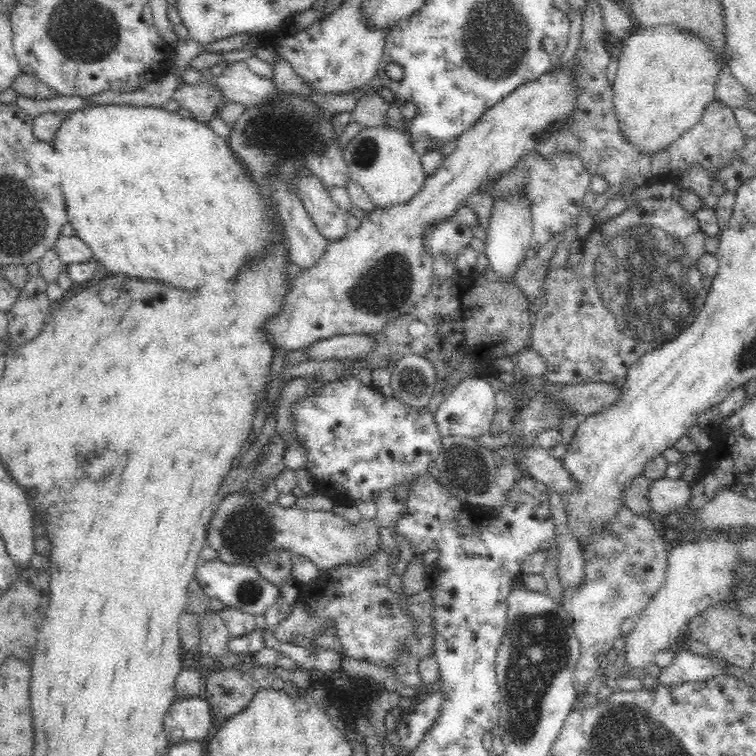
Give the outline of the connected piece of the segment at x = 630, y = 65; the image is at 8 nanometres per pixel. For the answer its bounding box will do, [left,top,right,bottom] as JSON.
[612,25,721,153]

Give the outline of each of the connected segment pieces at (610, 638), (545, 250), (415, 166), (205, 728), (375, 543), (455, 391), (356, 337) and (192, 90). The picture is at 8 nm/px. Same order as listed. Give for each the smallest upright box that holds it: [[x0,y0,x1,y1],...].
[[562,506,666,690],[513,233,563,304],[343,126,427,206],[164,697,212,745],[206,482,409,572],[433,377,499,438],[306,334,373,361],[176,71,227,126]]

